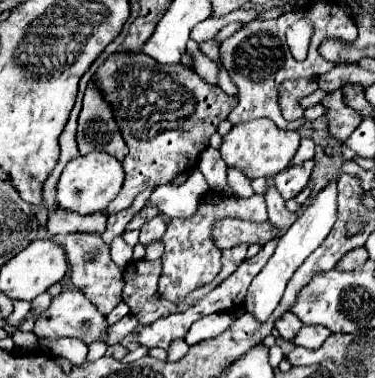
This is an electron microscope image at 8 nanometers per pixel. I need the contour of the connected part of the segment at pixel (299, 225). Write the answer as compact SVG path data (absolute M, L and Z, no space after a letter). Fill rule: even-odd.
M331 179L327 183L327 187L323 187L313 199L311 203L305 207L305 211L301 213L301 217L289 227L289 233L285 233L279 239L279 245L273 253L273 257L267 261L267 265L261 269L261 273L253 279L247 299L245 299L245 309L251 311L259 321L265 321L273 309L277 307L277 303L283 297L285 285L291 279L291 275L297 271L297 267L321 245L321 241L329 235L329 231L333 229L333 223L337 219L337 179Z

